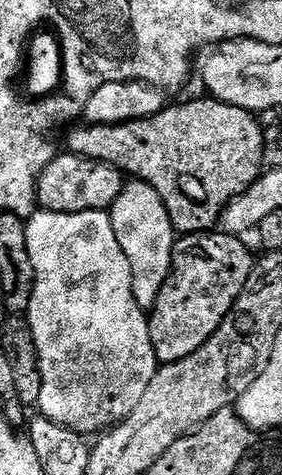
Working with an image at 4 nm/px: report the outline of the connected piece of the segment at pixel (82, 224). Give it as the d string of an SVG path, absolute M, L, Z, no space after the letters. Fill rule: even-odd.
M40 208L27 219L24 231L32 265L32 299L28 302L26 325L32 332L40 367L39 413L77 436L107 431L124 421L140 399L132 354L152 349L148 318L132 291L130 260L126 260L126 252L122 252L122 244L114 236L111 213L87 210L63 214Z

